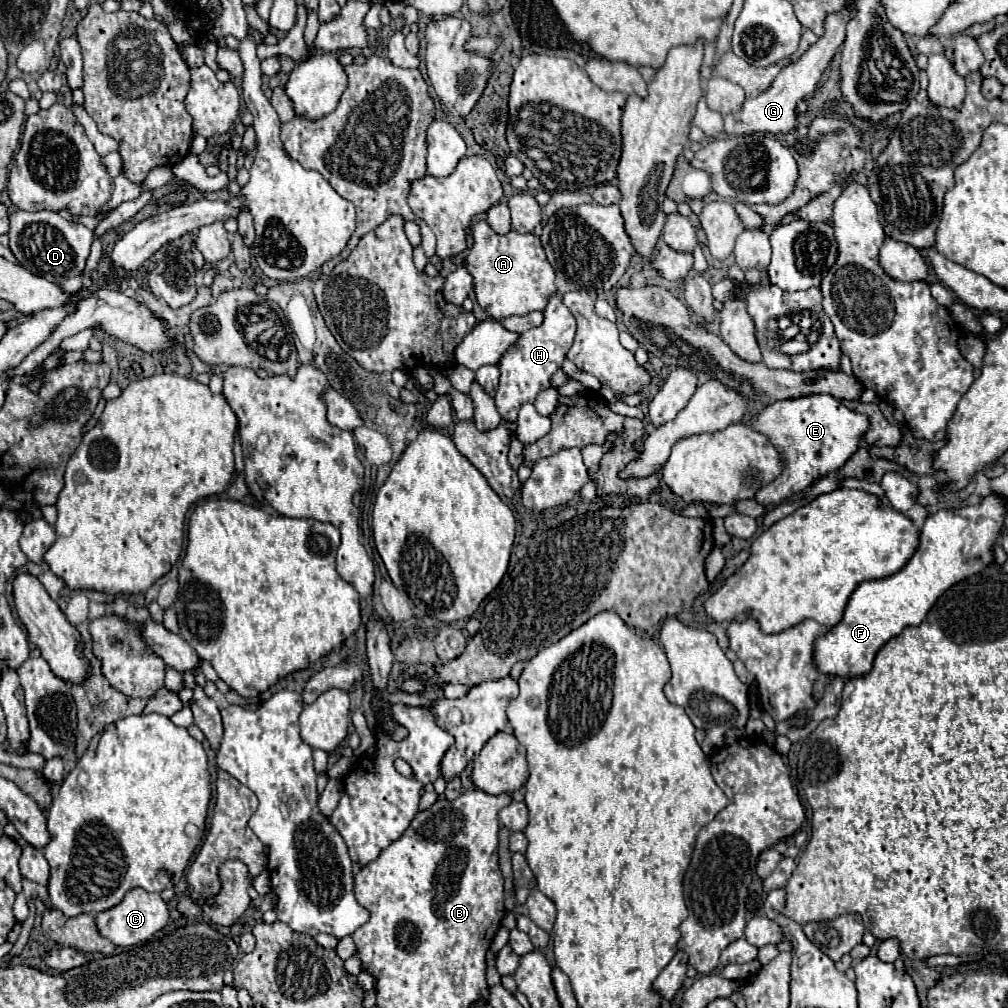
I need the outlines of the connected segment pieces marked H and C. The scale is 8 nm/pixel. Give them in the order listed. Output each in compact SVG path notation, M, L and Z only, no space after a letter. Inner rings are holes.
M557 290L549 296L547 306L543 308L543 324L529 328L519 334L519 340L511 344L501 360L501 380L495 390L495 406L505 420L511 420L511 408L519 408L525 402L533 402L539 390L549 388L549 378L561 368L571 344L575 338L575 318L569 308L563 304L563 294Z
M133 888L133 890L129 890L129 894L125 894L125 898L117 906L97 914L95 920L97 920L97 928L99 928L101 936L111 940L115 946L127 948L127 946L135 946L143 940L149 940L155 932L159 932L169 920L169 910L159 894L147 892L141 888Z

